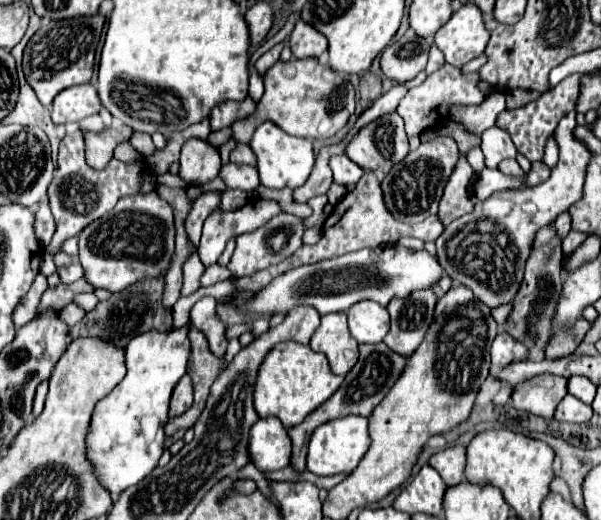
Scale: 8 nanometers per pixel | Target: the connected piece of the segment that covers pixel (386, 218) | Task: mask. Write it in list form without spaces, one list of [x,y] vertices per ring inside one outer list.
[[[366,172],[356,188],[352,192],[348,192],[332,210],[332,214],[326,218],[324,222],[324,230],[322,230],[322,238],[318,244],[314,246],[302,246],[298,248],[290,258],[286,258],[284,262],[276,264],[276,266],[270,266],[262,272],[256,272],[254,276],[244,276],[244,278],[236,278],[234,280],[234,288],[236,292],[242,292],[242,290],[250,290],[250,292],[256,292],[260,290],[260,286],[264,288],[274,276],[290,270],[290,268],[296,268],[296,266],[302,266],[302,264],[312,264],[312,262],[320,262],[320,260],[326,260],[326,258],[334,258],[334,256],[342,256],[346,252],[356,252],[356,250],[362,250],[362,248],[378,248],[378,246],[384,246],[384,244],[396,244],[402,236],[414,236],[414,238],[420,238],[424,242],[430,242],[430,240],[436,240],[440,234],[442,234],[444,226],[438,218],[438,214],[426,218],[424,222],[420,224],[414,224],[414,226],[408,226],[408,224],[402,224],[398,222],[390,210],[386,208],[384,204],[384,198],[382,198],[382,188],[380,188],[380,180]]]

